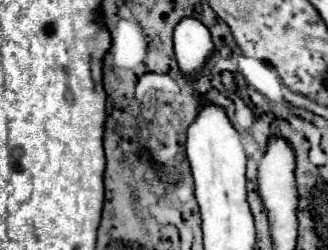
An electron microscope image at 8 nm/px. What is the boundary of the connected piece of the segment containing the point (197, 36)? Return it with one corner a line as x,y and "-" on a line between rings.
183,18
173,34
175,56
181,72
195,78
205,66
205,60
213,52
213,42
209,30
195,18

